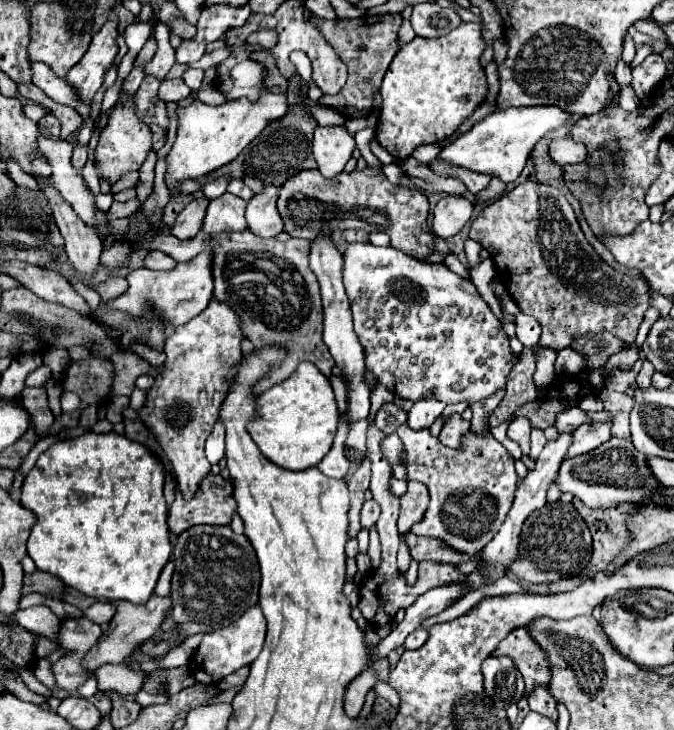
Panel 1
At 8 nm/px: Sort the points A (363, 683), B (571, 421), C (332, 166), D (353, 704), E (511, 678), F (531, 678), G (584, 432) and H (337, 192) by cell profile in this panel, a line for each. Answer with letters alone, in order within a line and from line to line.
A D
B
C
E
F
G
H

